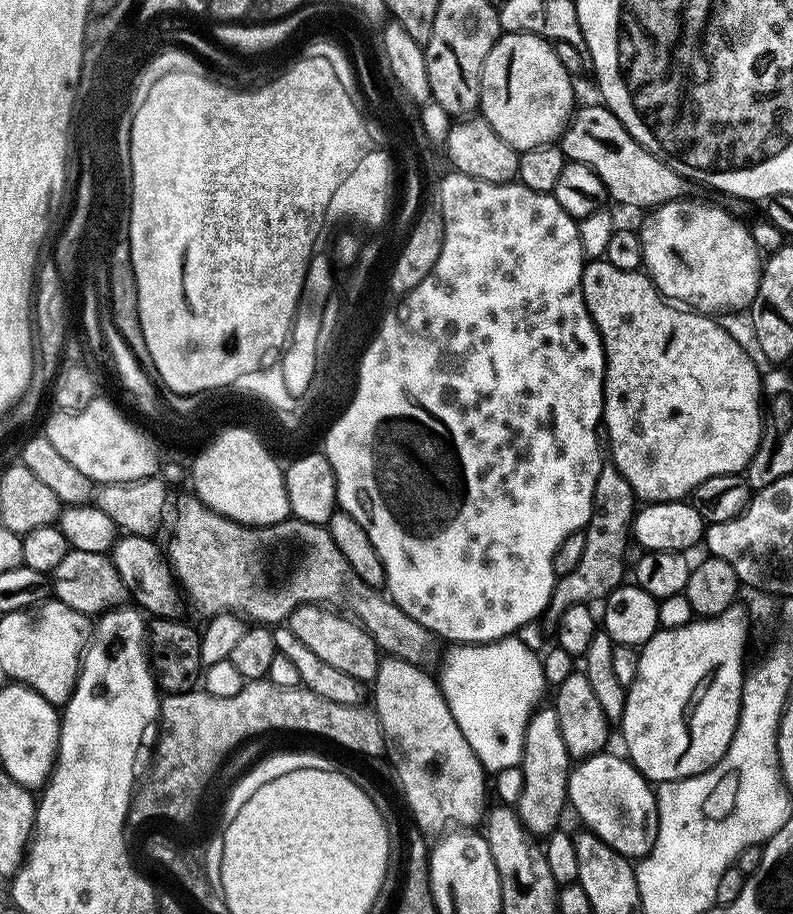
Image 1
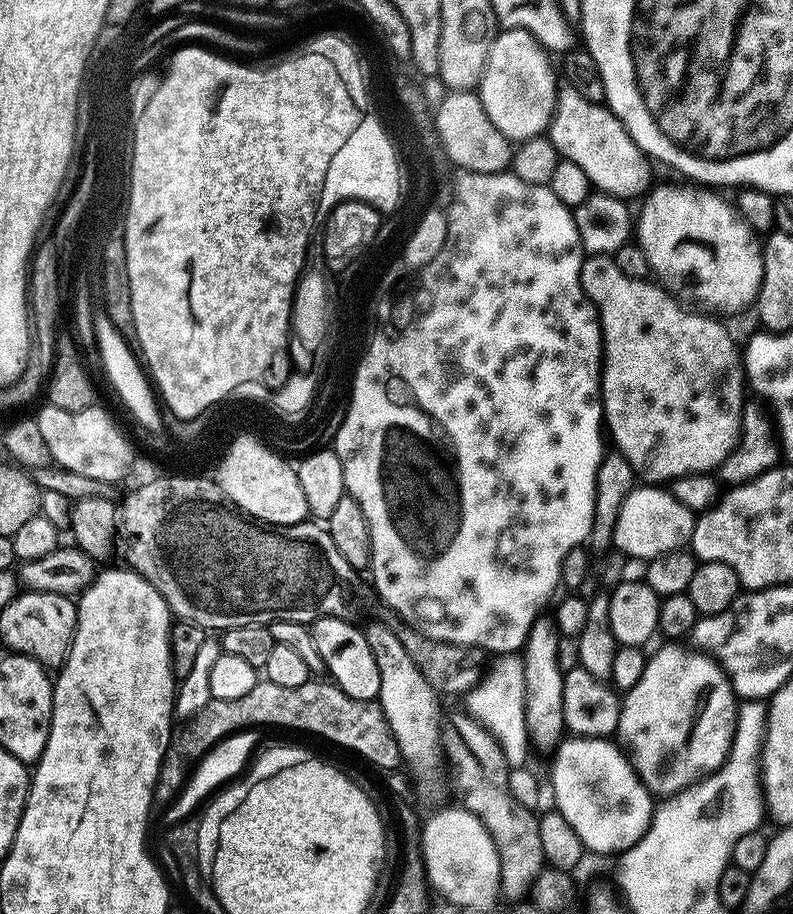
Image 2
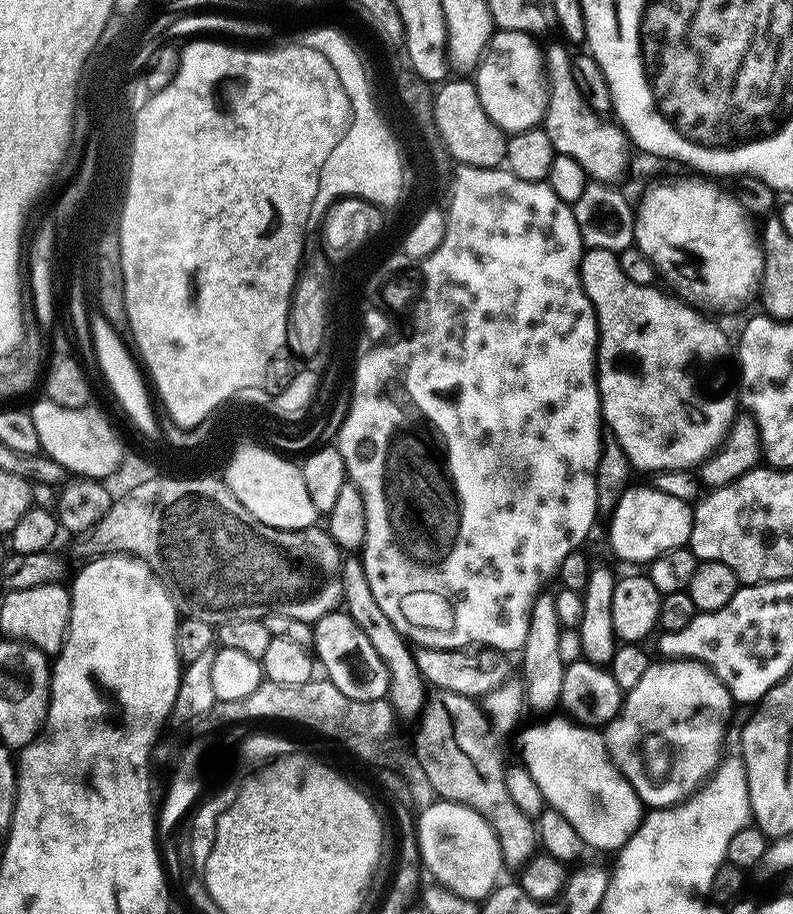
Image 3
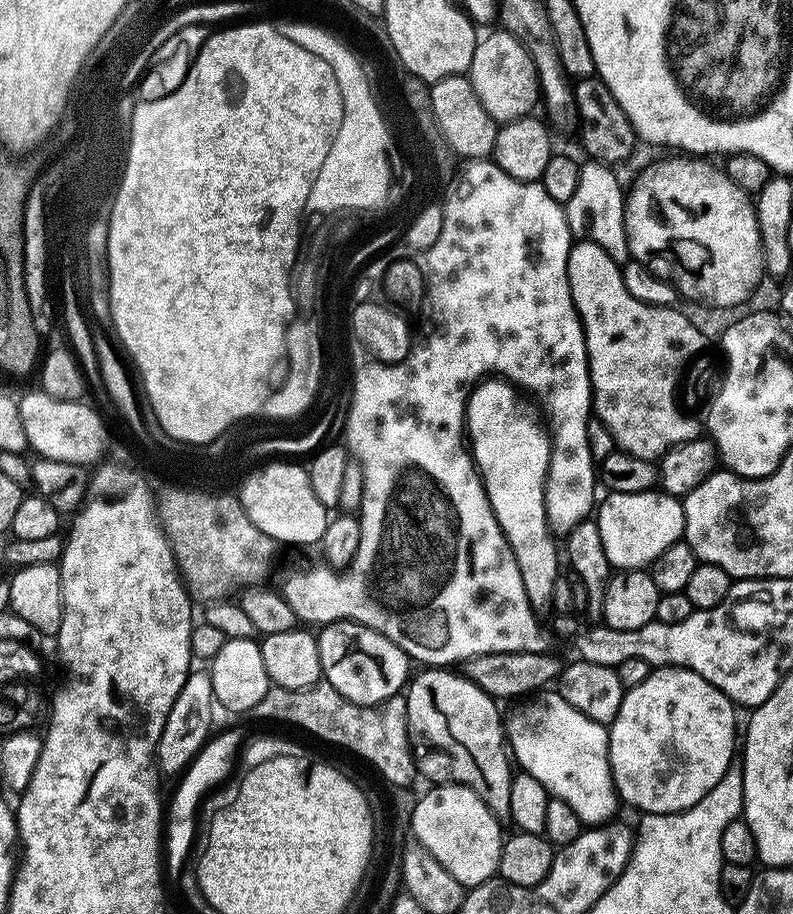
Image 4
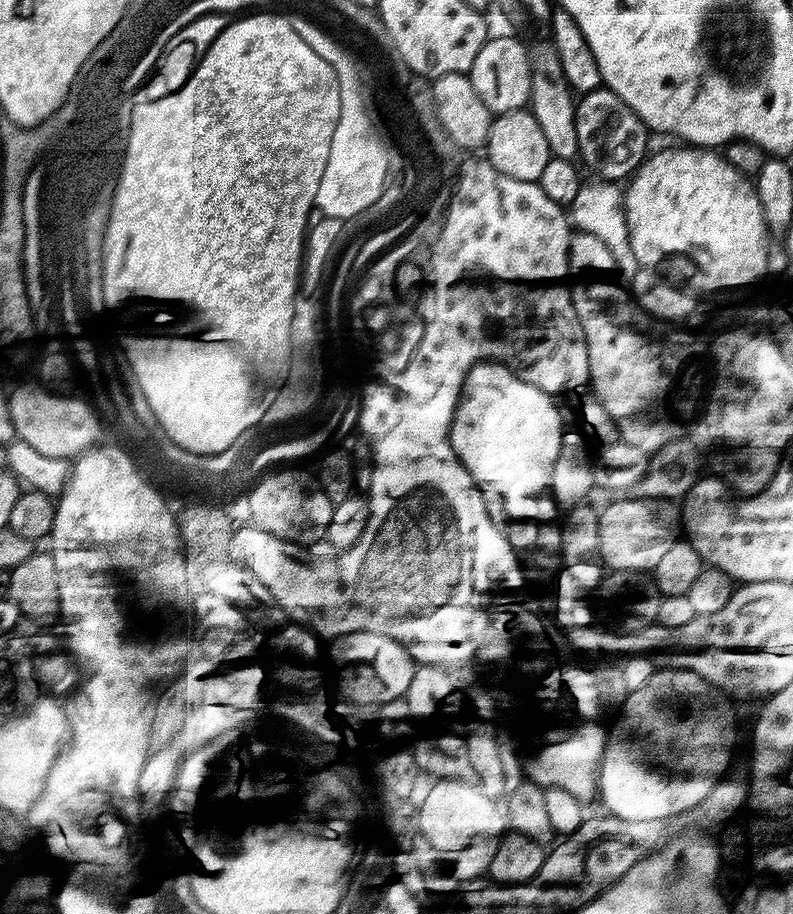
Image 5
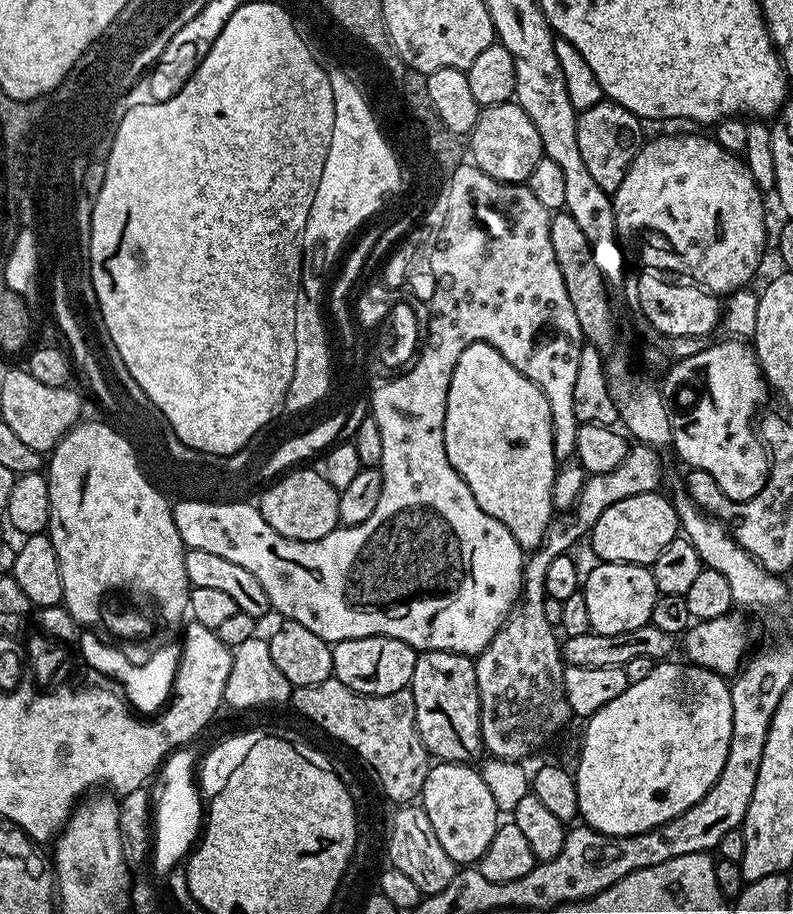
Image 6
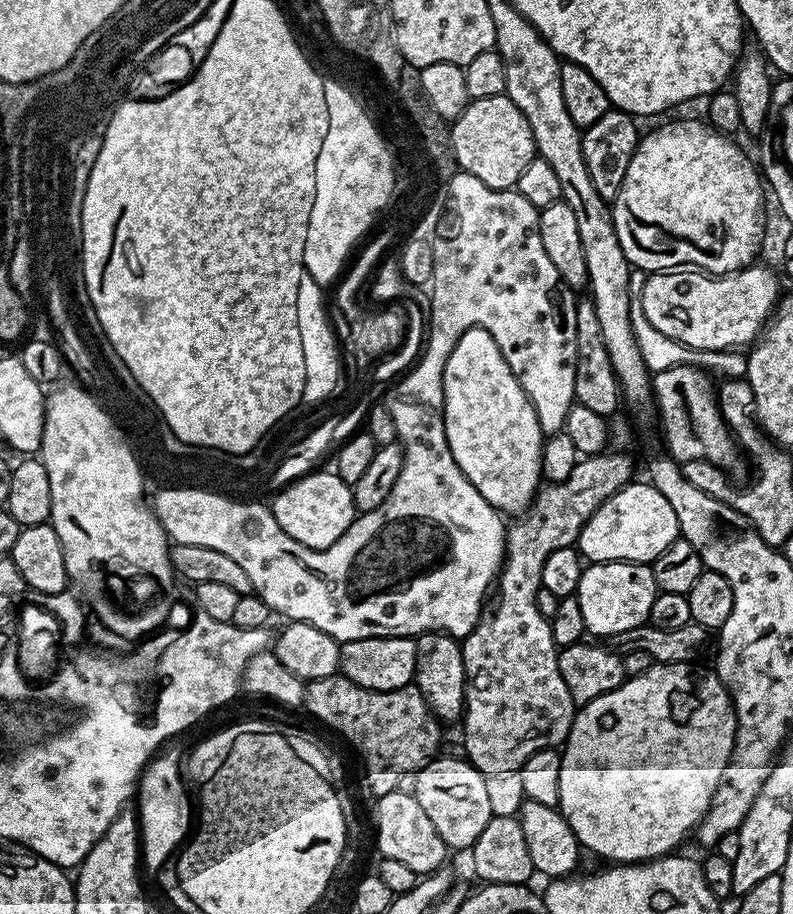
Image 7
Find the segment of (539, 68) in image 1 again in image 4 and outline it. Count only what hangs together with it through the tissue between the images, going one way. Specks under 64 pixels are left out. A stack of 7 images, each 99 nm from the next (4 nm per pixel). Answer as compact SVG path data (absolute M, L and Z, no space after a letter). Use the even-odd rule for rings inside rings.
M495 30L481 39L474 50L470 79L482 106L497 122L516 120L527 116L537 107L540 82L536 78L536 67L528 51L509 32Z

